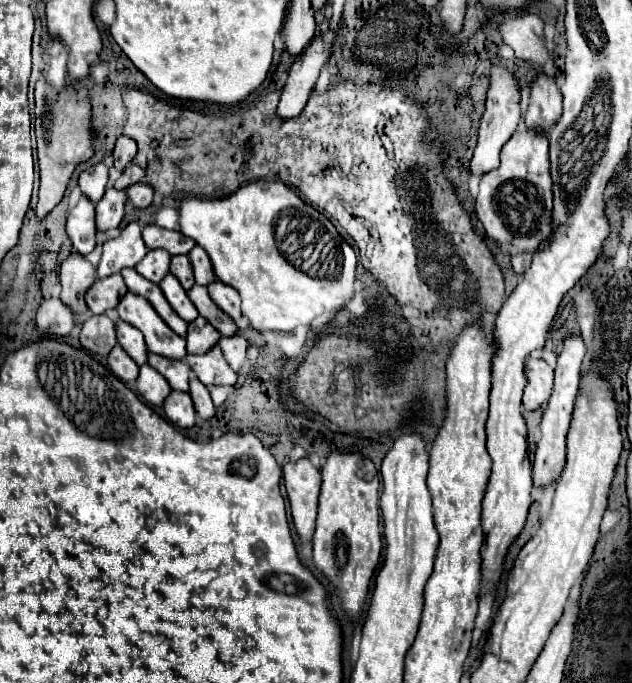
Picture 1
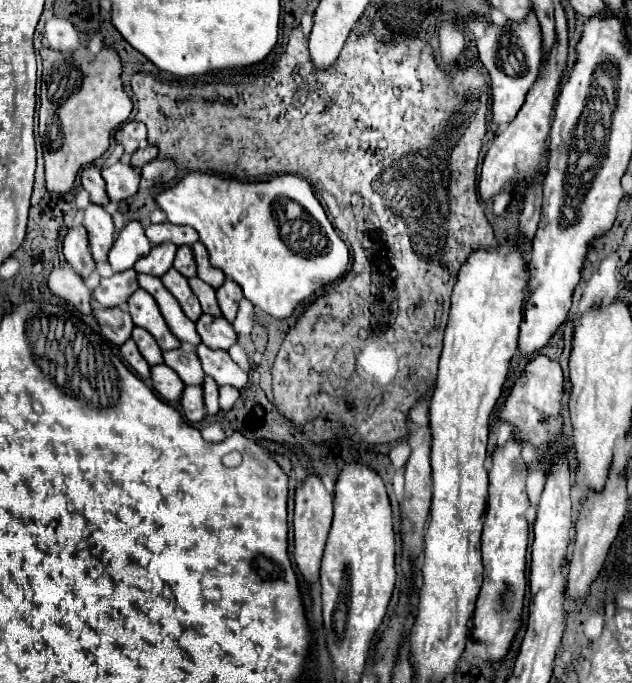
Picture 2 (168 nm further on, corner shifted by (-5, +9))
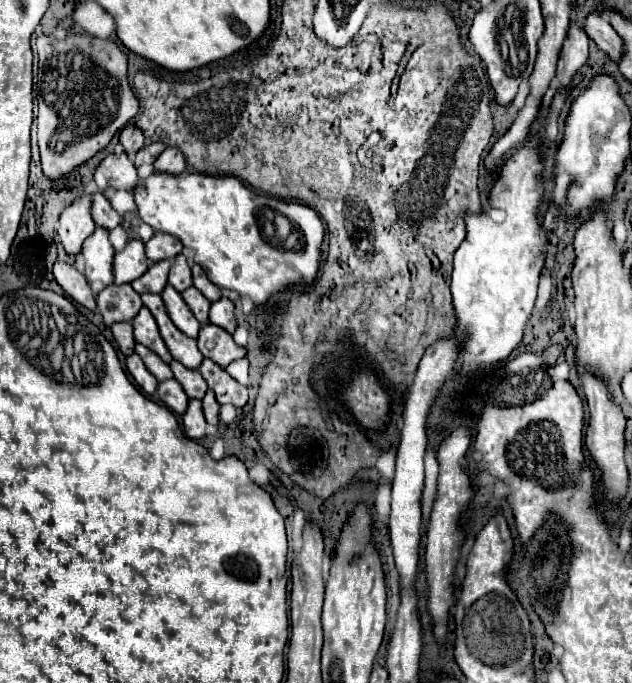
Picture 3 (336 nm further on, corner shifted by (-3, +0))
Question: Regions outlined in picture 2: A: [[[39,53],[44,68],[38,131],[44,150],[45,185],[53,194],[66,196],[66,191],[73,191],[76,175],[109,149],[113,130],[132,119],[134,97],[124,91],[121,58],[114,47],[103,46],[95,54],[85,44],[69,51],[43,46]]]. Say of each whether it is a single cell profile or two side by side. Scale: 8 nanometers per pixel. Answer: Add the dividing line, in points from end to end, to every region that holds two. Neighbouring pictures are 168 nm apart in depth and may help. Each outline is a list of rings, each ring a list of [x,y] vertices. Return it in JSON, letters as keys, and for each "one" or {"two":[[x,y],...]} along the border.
{"A":"one"}

